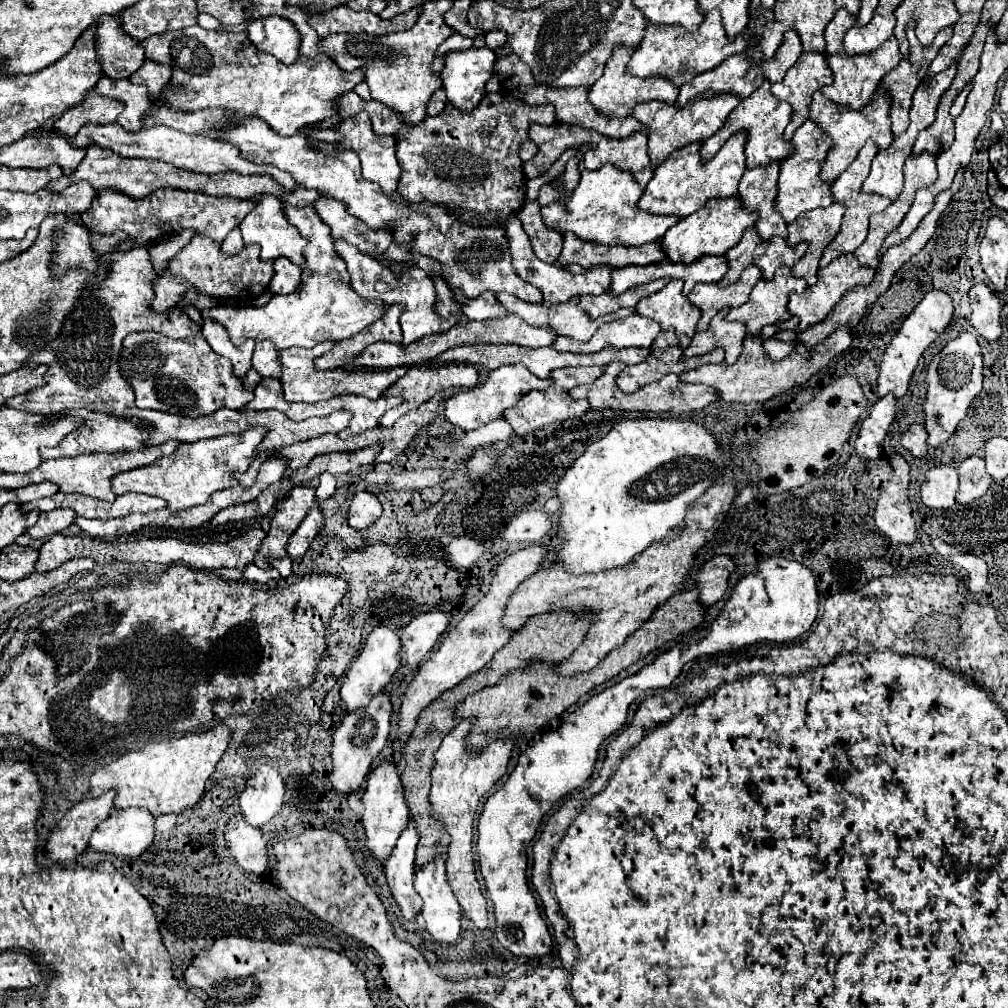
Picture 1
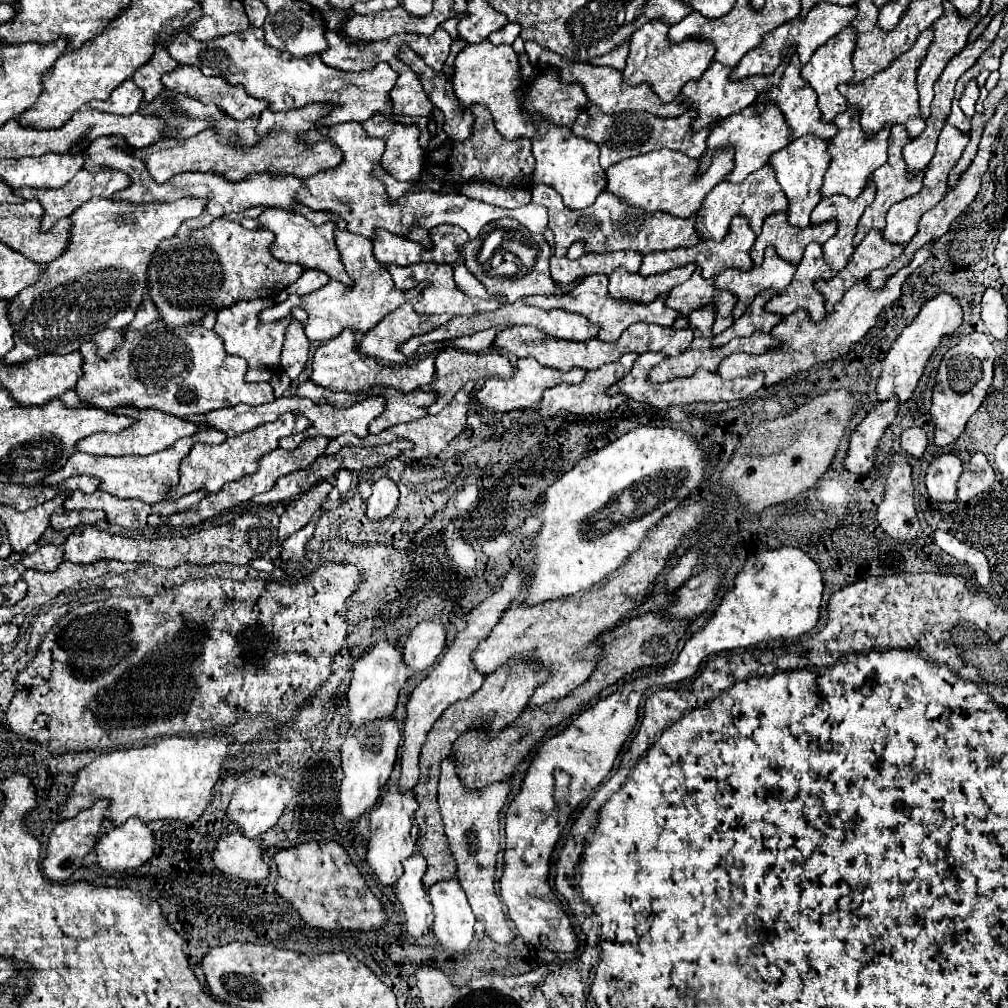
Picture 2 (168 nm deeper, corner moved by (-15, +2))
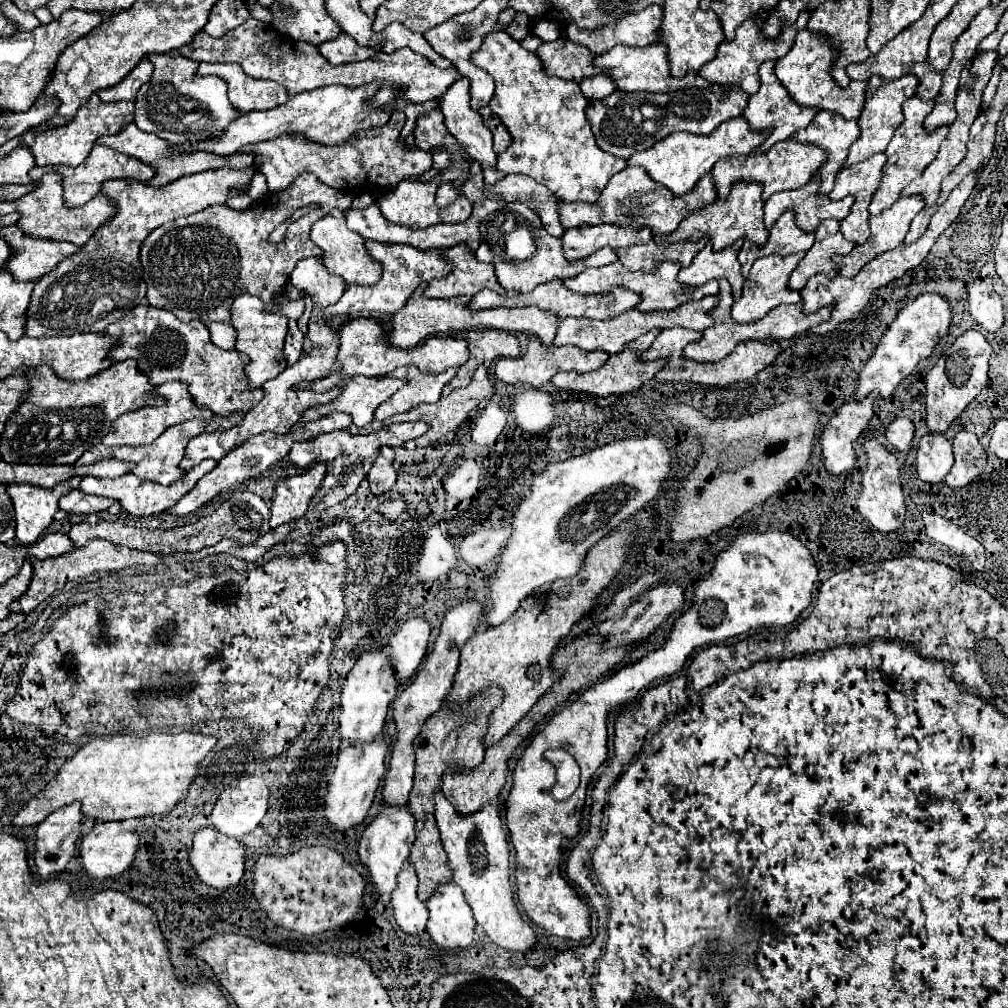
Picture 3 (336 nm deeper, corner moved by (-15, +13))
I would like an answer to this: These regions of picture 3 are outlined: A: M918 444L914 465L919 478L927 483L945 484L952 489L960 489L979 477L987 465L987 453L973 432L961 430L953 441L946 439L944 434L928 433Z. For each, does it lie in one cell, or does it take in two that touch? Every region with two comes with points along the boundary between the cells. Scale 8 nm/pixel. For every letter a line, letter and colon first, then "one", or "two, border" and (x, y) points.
A: two, border (953, 441), (951, 443), (953, 461), (950, 470), (943, 478), (944, 483)

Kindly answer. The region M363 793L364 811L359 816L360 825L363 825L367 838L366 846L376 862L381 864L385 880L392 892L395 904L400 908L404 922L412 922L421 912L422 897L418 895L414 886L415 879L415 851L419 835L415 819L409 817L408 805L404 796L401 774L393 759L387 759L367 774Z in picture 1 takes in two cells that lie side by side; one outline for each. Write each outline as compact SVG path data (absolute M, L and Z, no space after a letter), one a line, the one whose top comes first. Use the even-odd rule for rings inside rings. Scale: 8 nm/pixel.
M387 759L382 764L378 764L374 770L371 769L362 789L364 811L359 816L359 820L362 819L359 824L363 825L365 830L367 849L374 860L382 865L391 855L396 841L404 831L405 823L409 820L409 809L406 805L401 774L398 774L394 760Z
M409 817L391 855L386 863L381 865L389 890L392 892L391 896L400 908L401 916L406 923L407 920L412 922L421 912L423 903L422 897L418 895L414 886L415 851L418 841L415 819Z

